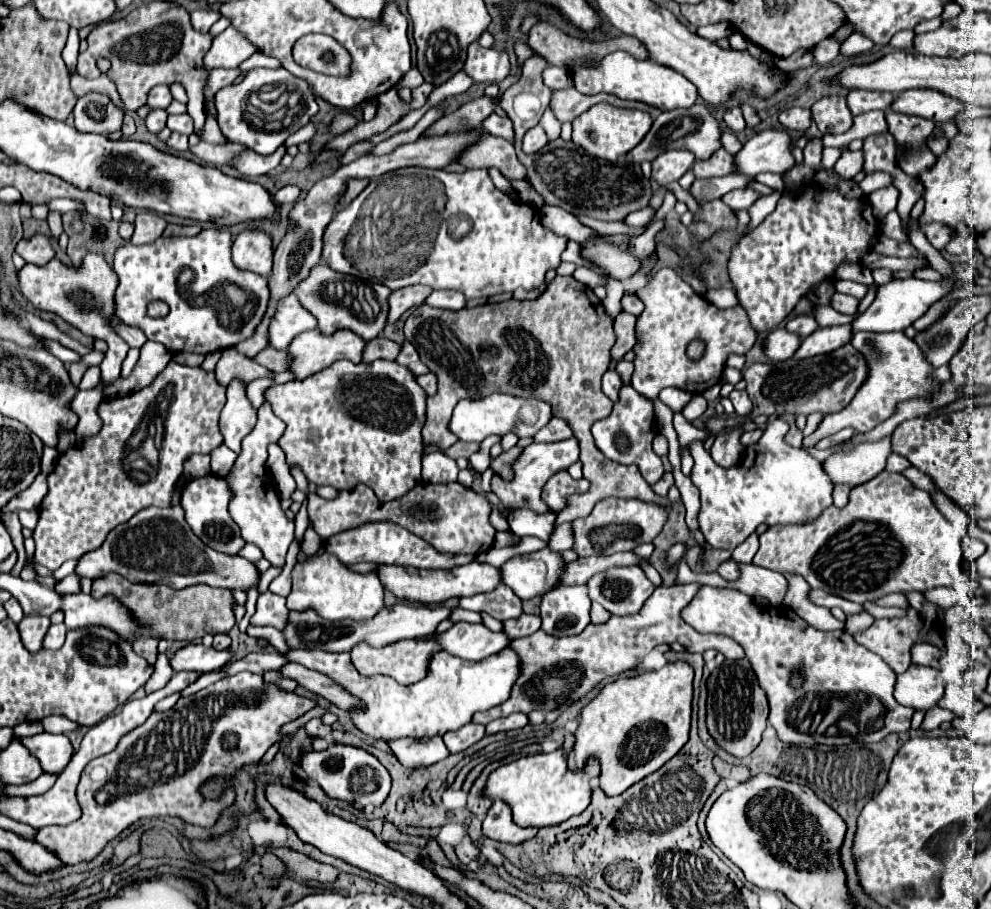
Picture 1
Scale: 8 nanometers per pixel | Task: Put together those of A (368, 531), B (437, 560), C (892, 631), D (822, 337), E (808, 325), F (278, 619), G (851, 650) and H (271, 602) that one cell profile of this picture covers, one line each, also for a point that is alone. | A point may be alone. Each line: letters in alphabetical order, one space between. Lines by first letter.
A B
C
D
E
F H
G

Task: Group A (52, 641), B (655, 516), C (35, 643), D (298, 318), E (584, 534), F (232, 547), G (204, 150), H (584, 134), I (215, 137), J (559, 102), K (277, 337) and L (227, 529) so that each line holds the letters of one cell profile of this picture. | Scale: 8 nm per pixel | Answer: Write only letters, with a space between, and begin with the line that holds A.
A
B E
C
D K
F L
G
H
I
J

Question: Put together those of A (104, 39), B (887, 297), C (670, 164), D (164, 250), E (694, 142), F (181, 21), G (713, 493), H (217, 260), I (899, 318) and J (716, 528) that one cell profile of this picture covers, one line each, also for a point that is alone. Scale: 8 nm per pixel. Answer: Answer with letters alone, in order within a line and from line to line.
A F
B I
C
D H
E
G J

